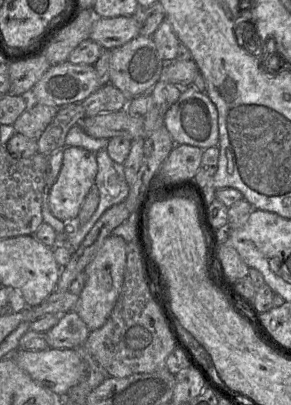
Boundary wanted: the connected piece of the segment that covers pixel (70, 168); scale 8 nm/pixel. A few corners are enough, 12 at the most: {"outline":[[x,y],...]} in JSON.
{"outline":[[64,147],[48,197],[54,217],[77,218],[95,184],[96,152]]}

